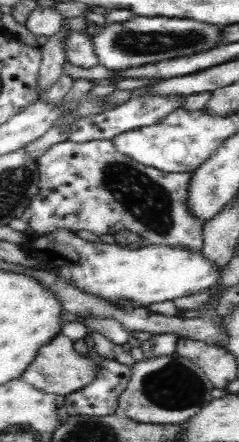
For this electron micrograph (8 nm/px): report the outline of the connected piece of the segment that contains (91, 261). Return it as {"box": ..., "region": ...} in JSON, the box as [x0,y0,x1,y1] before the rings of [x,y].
{"box":[19,228,223,307],"region":[[[64,228],[42,236],[30,234],[19,247],[32,262],[60,276],[76,290],[109,302],[133,301],[142,307],[211,289],[223,268],[201,250],[182,248],[182,245],[148,244],[140,249],[128,249],[114,243],[85,241],[76,232]]]}

